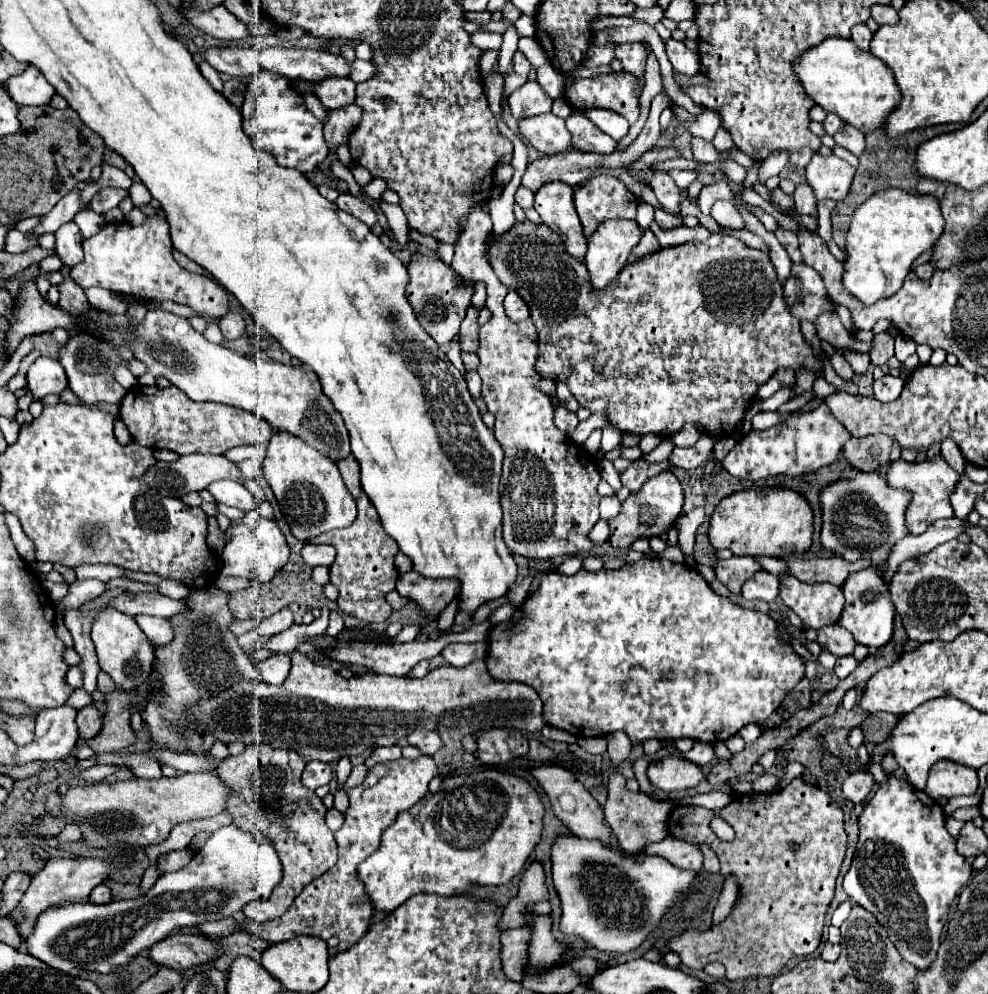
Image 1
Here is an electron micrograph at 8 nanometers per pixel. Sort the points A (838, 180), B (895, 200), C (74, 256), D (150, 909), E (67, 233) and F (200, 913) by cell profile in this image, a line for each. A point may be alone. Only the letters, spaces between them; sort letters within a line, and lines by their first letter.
A
B
C E
D F

